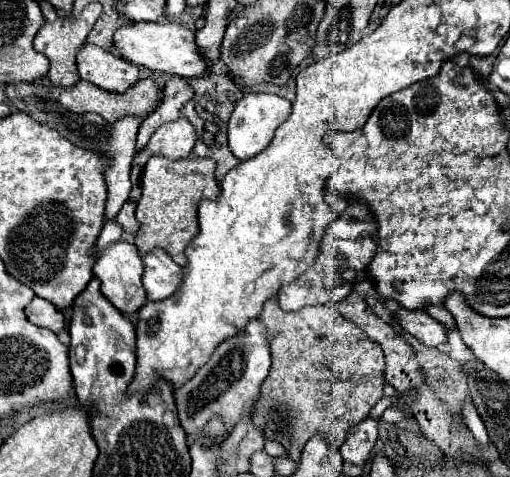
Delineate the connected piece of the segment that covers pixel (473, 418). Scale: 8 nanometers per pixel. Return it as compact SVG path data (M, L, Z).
M472 401L466 402L462 407L462 415L465 424L473 433L476 440L482 447L486 446L490 442L486 427L482 422L474 404Z

